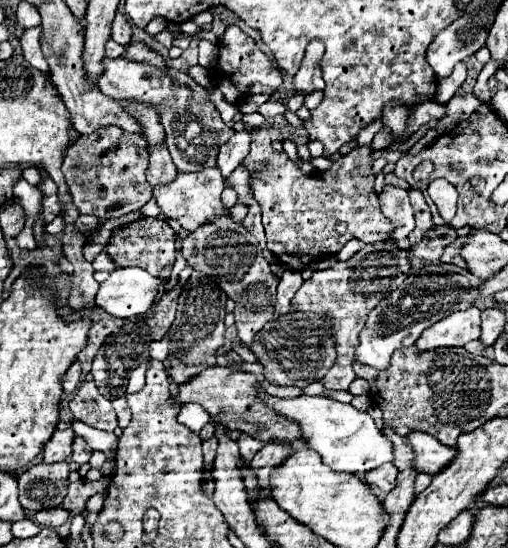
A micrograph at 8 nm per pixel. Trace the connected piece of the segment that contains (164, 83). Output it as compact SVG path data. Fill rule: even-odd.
M103 58L103 72L97 80L97 86L103 94L115 100L133 98L153 106L161 104L157 112L163 116L163 128L167 132L167 148L179 172L195 172L207 166L215 166L219 148L235 134L235 130L229 130L227 124L221 120L219 112L209 100L207 90L197 82L193 82L185 72L179 70L161 72L151 64L139 64L139 62L135 64L125 58Z

